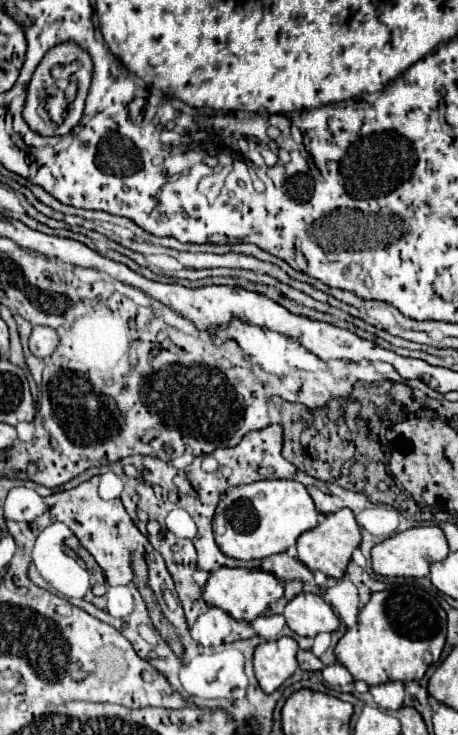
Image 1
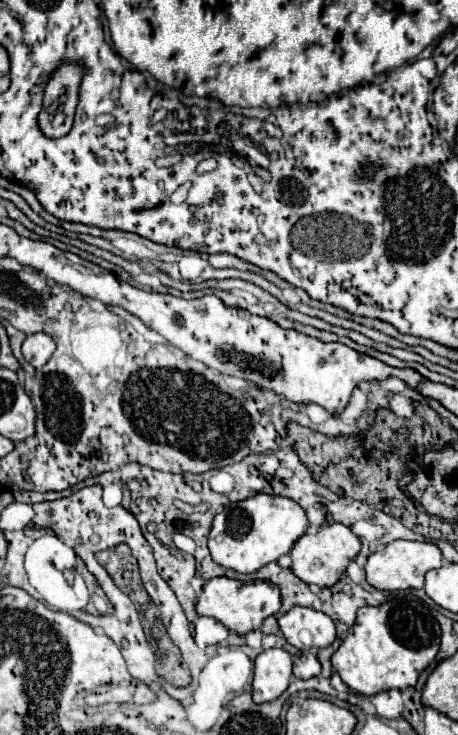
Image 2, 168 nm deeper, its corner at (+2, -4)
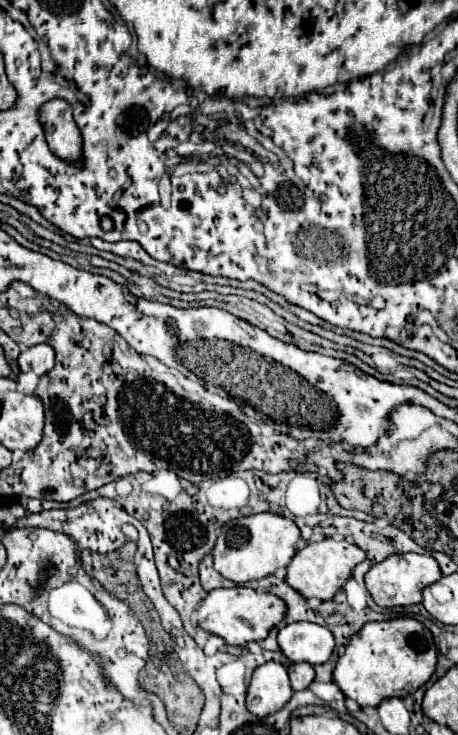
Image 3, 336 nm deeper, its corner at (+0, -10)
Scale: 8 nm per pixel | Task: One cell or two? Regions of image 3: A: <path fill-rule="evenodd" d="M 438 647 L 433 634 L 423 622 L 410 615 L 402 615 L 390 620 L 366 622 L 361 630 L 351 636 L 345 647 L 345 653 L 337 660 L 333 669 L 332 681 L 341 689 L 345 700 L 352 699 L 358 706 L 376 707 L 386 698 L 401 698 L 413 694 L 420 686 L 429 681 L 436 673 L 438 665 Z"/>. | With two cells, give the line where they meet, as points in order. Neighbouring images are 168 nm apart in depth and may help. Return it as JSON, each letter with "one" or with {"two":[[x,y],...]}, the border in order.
{"A":"one"}

